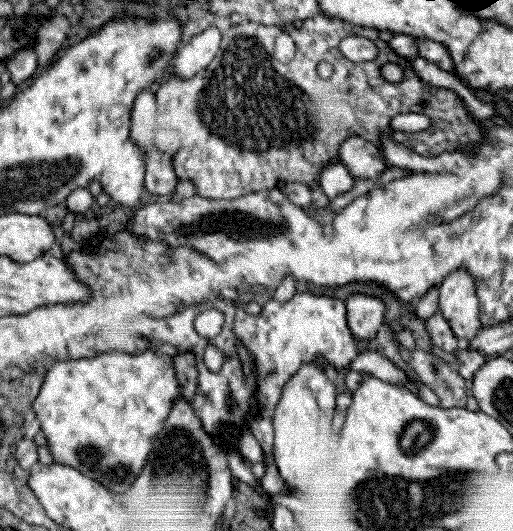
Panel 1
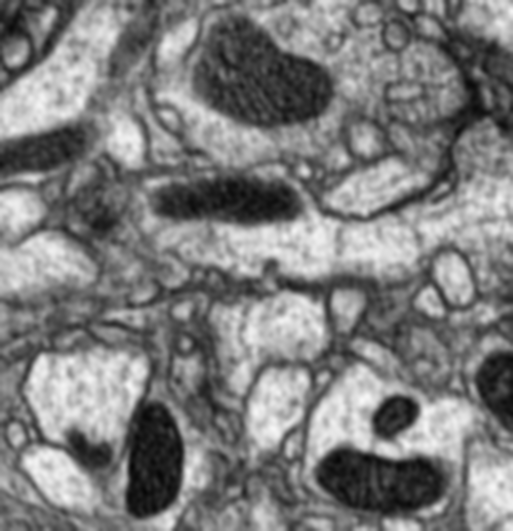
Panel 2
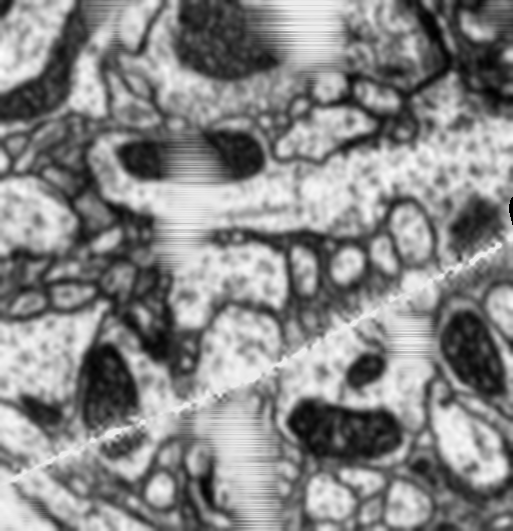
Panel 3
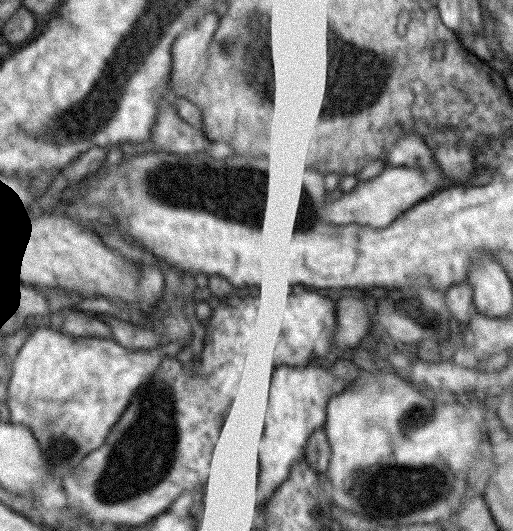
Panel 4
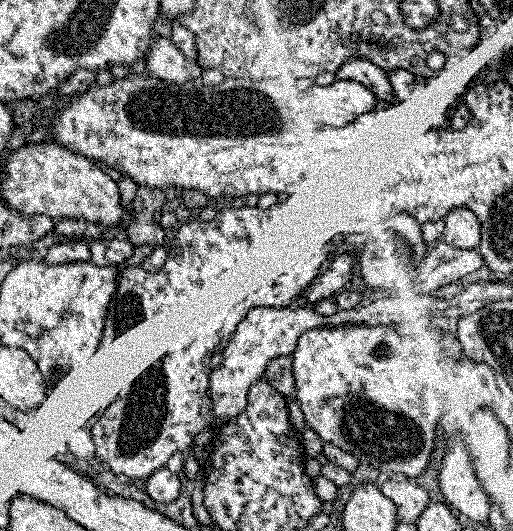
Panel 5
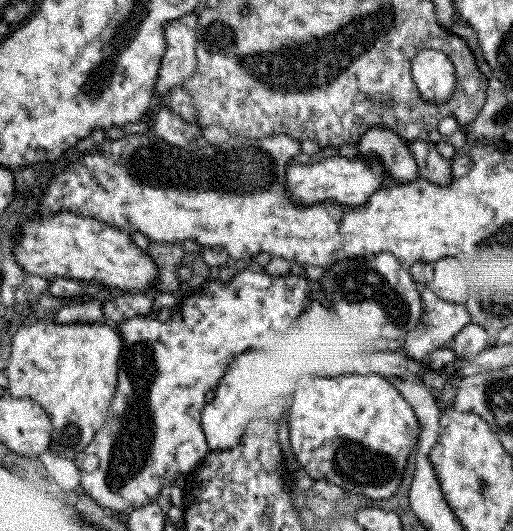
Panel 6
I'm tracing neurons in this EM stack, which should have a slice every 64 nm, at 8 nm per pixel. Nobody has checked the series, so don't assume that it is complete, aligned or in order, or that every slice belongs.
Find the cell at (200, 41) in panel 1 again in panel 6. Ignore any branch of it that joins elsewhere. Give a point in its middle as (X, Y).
(179, 64)

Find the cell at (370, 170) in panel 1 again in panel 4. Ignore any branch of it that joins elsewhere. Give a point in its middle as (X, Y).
(410, 149)

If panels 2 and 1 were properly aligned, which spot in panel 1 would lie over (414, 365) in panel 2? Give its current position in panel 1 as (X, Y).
(428, 388)

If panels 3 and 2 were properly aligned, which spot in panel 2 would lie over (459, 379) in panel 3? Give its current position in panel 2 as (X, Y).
(499, 425)

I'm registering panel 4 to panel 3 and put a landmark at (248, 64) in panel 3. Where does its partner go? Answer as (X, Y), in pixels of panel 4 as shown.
(335, 104)

